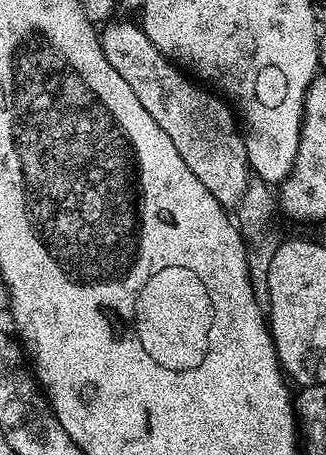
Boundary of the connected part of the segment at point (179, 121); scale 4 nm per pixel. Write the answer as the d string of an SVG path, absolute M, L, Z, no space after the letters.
M118 19L108 22L99 36L109 65L129 81L129 89L137 93L137 101L145 105L149 117L169 133L169 141L177 145L177 153L181 153L181 161L193 169L193 177L217 197L224 209L238 208L253 172L236 112L216 92L200 85L172 60L166 59L138 22Z

